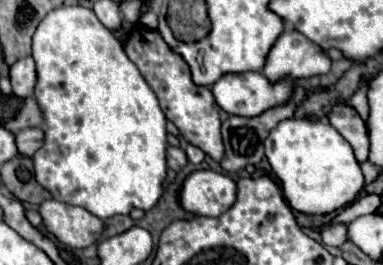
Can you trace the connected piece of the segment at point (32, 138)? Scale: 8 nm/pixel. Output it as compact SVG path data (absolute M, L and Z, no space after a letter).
M26 128L22 132L16 132L18 154L32 156L42 144L44 144L44 132L40 128Z

